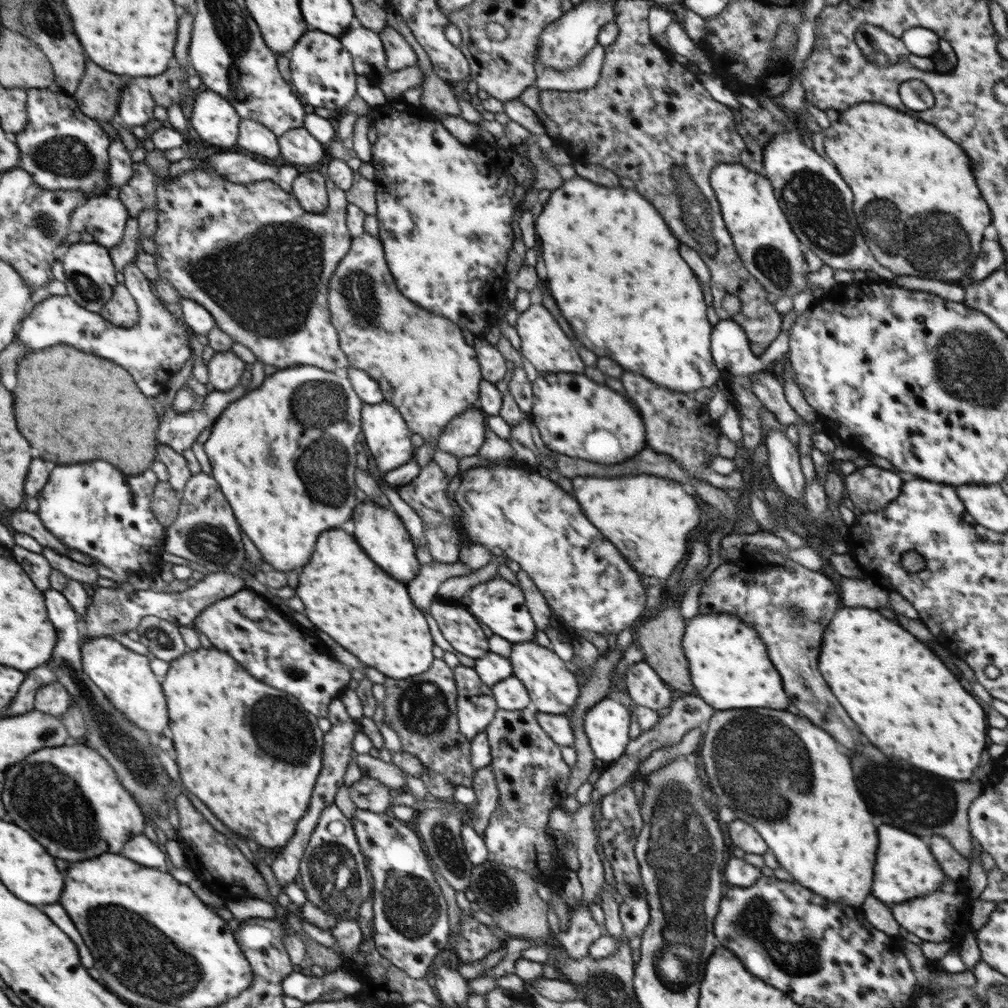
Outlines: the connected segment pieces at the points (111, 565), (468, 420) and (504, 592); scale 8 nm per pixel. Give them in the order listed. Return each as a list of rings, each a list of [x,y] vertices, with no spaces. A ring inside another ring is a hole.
[[[104,460],[56,466],[37,496],[39,509],[36,513],[42,524],[60,539],[60,542],[93,558],[91,566],[98,571],[99,576],[110,578],[117,584],[125,584],[134,574],[157,573],[158,567],[163,563],[161,552],[165,546],[166,528],[158,522],[153,512],[150,512],[150,496],[154,494],[158,481],[159,478],[152,469],[131,476]]]
[[[476,405],[451,419],[439,434],[437,448],[450,452],[458,460],[474,456],[487,442],[488,432],[487,417]]]
[[[496,576],[488,582],[481,582],[473,586],[466,596],[460,598],[458,605],[468,609],[468,612],[489,626],[494,634],[511,643],[535,640],[536,624],[532,621],[522,589],[518,584],[513,585],[506,579]]]

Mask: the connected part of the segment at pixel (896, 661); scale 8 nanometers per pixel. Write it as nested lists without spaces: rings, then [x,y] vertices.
[[[868,608],[836,612],[822,642],[818,666],[824,680],[838,702],[848,710],[850,718],[860,726],[860,732],[868,736],[876,748],[950,780],[968,781],[972,778],[979,766],[980,752],[986,748],[988,740],[986,712],[928,646],[918,642],[898,622]]]

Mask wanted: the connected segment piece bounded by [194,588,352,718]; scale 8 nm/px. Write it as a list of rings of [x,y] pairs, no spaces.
[[[248,588],[207,606],[194,624],[214,647],[235,657],[252,676],[264,680],[264,684],[294,696],[316,718],[328,717],[329,705],[352,680],[344,664],[318,652],[318,642],[312,634],[304,636],[304,630],[296,622],[288,620],[267,598]]]

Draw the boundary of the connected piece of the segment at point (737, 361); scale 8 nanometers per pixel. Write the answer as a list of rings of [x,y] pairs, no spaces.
[[[720,319],[712,328],[711,355],[720,372],[726,370],[733,376],[746,376],[773,366],[770,362],[762,362],[762,358],[752,352],[740,327],[732,319]]]

